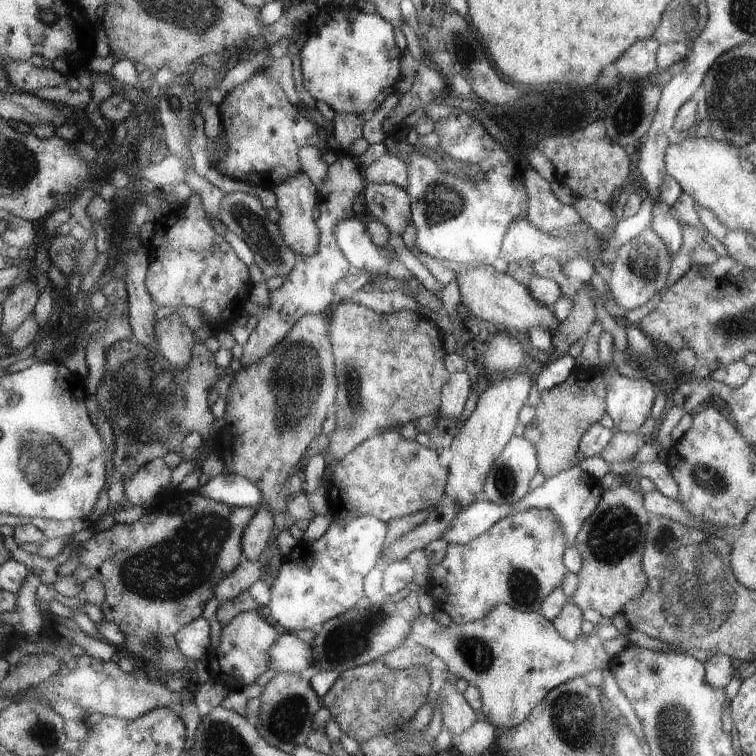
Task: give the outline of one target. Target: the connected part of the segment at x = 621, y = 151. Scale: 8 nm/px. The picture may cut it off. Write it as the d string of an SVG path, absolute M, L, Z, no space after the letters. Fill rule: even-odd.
M601 120L583 126L567 136L545 138L537 144L537 150L551 162L555 180L568 187L576 198L587 198L599 203L609 203L610 197L623 187L623 182L632 168L632 153L605 136Z

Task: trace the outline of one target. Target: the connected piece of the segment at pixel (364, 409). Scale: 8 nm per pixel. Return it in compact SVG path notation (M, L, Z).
M347 299L326 315L337 392L332 407L335 428L325 451L329 454L327 464L335 464L379 431L399 429L409 420L436 413L448 372L444 368L443 332L418 312L377 314Z

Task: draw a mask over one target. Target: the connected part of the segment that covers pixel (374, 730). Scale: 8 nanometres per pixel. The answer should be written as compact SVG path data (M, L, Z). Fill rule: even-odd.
M377 661L355 666L336 676L331 689L320 699L321 706L329 711L340 733L345 733L359 745L365 744L373 736L397 731L405 722L410 722L427 702L429 671L422 665L391 669Z

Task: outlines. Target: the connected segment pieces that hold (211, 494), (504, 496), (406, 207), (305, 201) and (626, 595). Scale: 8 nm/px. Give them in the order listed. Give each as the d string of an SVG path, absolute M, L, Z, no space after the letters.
M224 470L216 477L210 479L205 486L200 487L199 493L211 500L231 507L262 507L262 493L255 482L248 480L245 476L231 474L231 472L225 472Z
M513 435L507 444L503 446L499 456L495 458L494 464L491 464L491 468L489 468L481 486L481 492L483 492L481 496L483 496L483 500L491 503L513 504L527 493L529 481L536 473L537 458L535 448L523 436Z
M383 182L365 183L360 197L365 212L383 224L388 234L403 234L411 212L409 198L403 188Z
M297 172L294 176L284 179L282 183L275 184L272 192L277 198L275 207L277 206L277 210L279 210L279 220L276 224L283 236L283 242L301 257L313 256L313 252L317 250L317 244L319 244L319 232L317 232L312 214L318 194L308 176L305 172Z
M619 482L602 492L594 512L581 524L577 536L575 536L575 550L579 552L581 568L576 573L578 584L575 592L571 594L571 600L576 608L581 611L592 609L598 612L603 621L611 621L613 617L621 613L623 604L631 600L633 596L639 596L645 588L645 576L642 572L642 551L646 538L646 530L651 516L645 510L642 494L635 491L628 482Z

